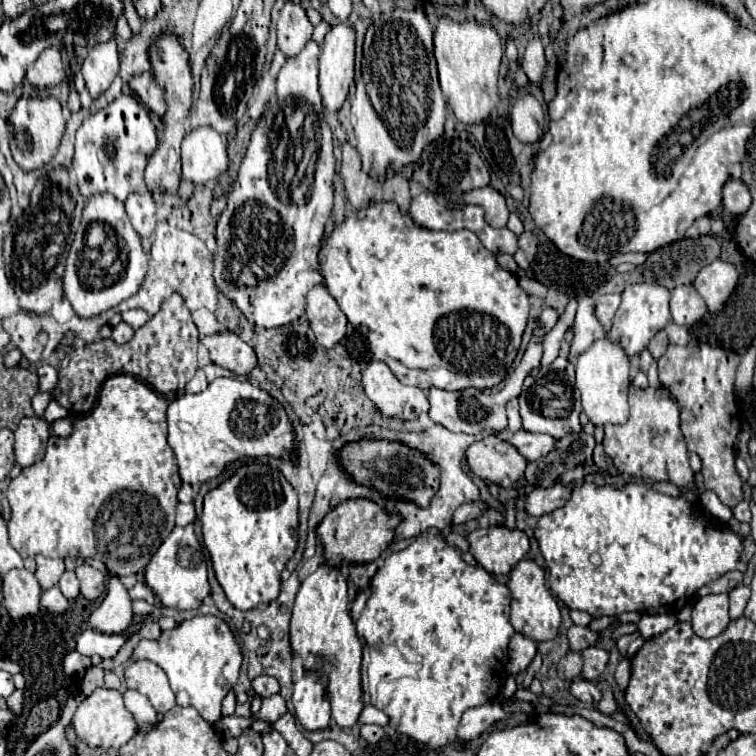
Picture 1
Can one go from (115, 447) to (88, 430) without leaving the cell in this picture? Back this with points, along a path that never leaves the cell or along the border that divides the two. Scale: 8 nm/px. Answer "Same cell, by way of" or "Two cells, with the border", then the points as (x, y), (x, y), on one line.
Same cell, by way of (101, 438)

